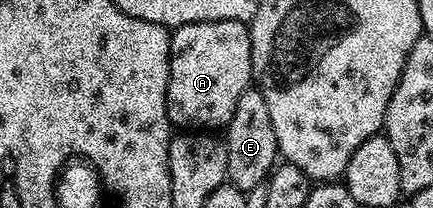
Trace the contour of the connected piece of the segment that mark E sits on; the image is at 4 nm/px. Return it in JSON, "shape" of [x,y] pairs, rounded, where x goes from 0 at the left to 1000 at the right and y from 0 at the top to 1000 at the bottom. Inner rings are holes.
{"shape":[[[594,423],[568,433],[554,481],[545,481],[545,538],[536,538],[536,577],[517,611],[517,678],[527,750],[522,846],[529,889],[570,923],[621,861],[647,745],[637,635],[628,635],[628,558],[619,558],[619,495]]]}

